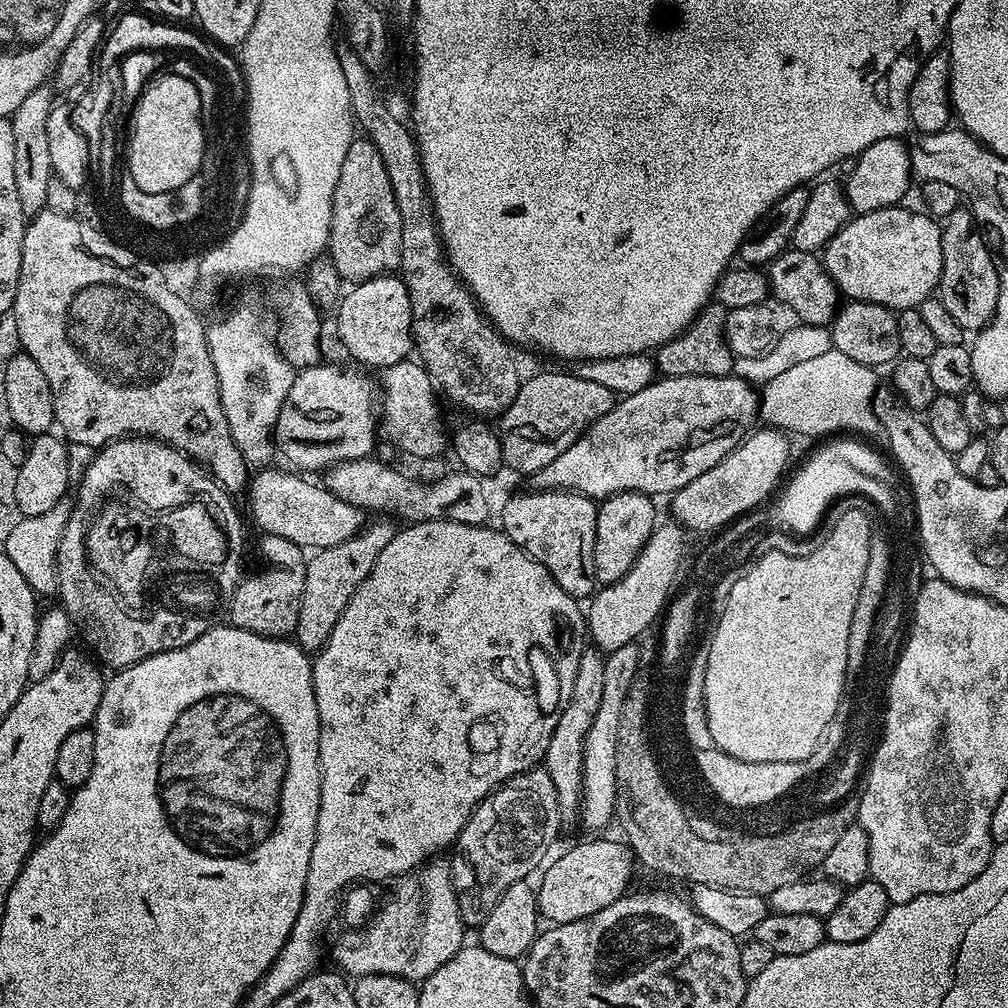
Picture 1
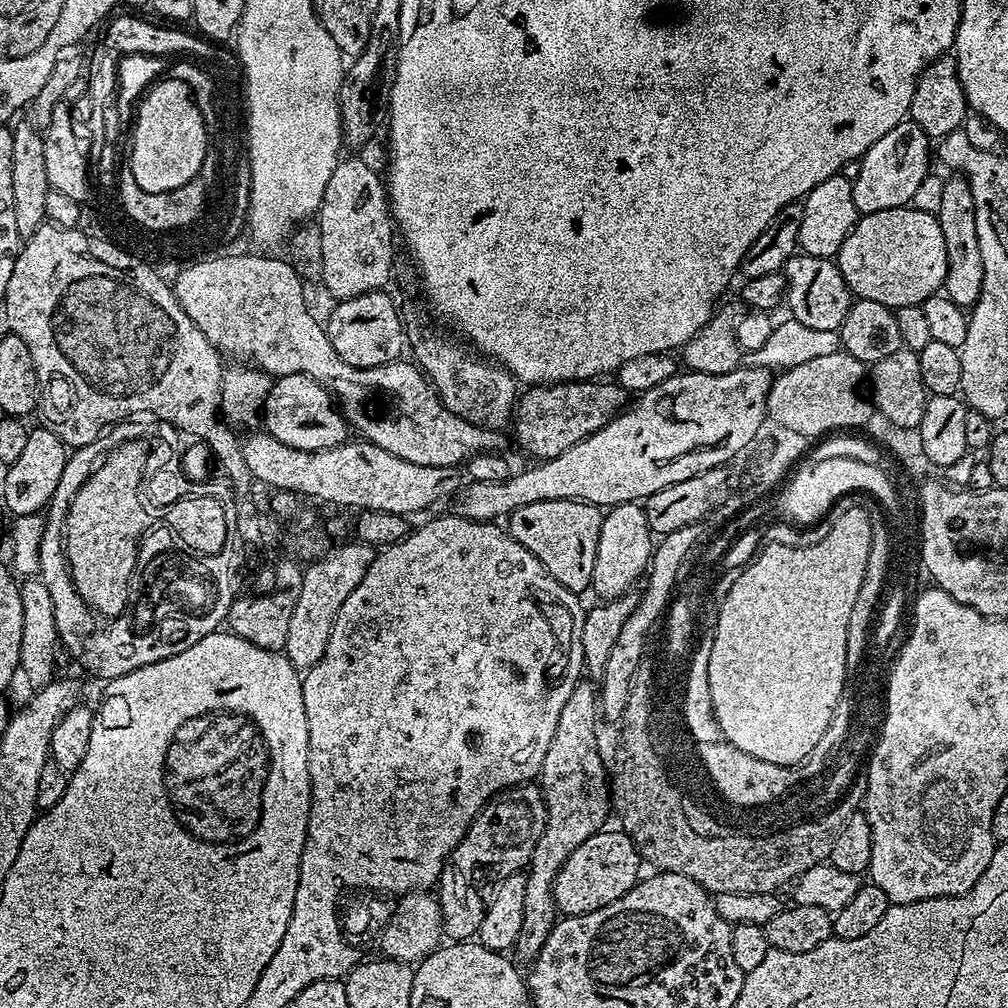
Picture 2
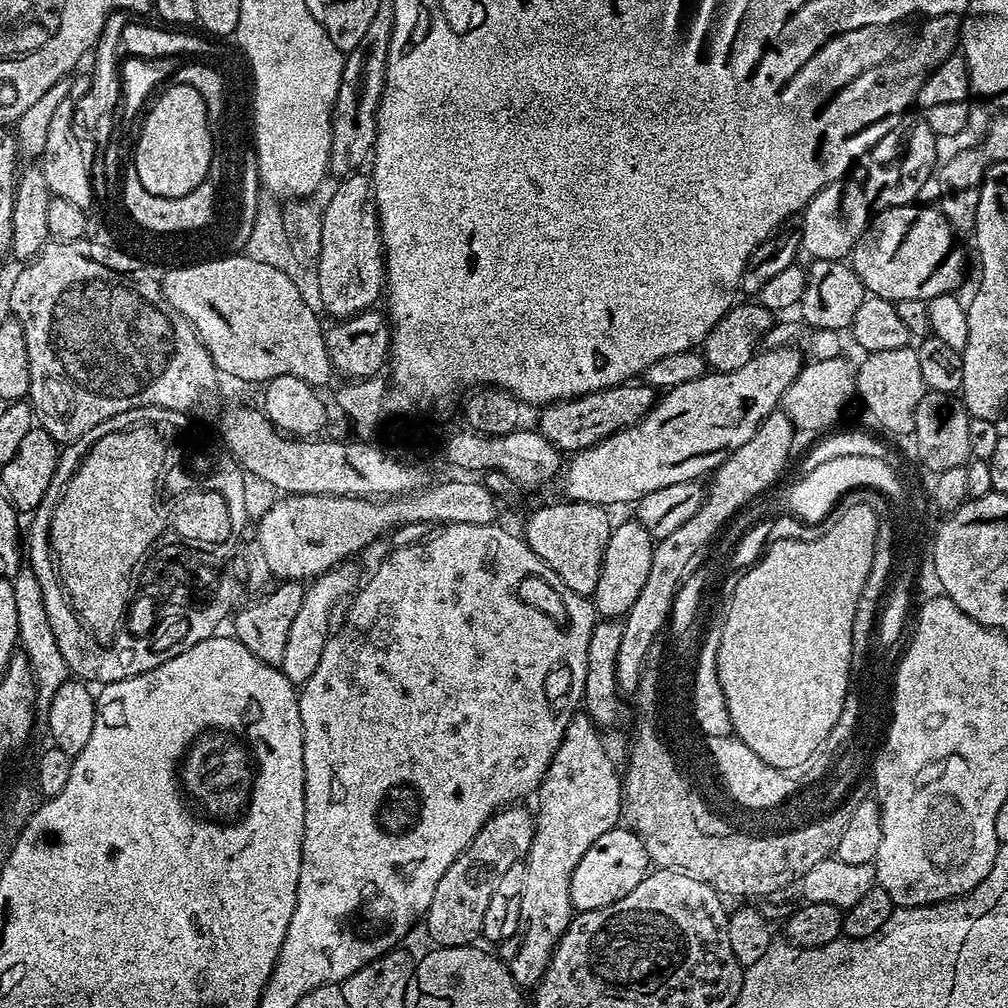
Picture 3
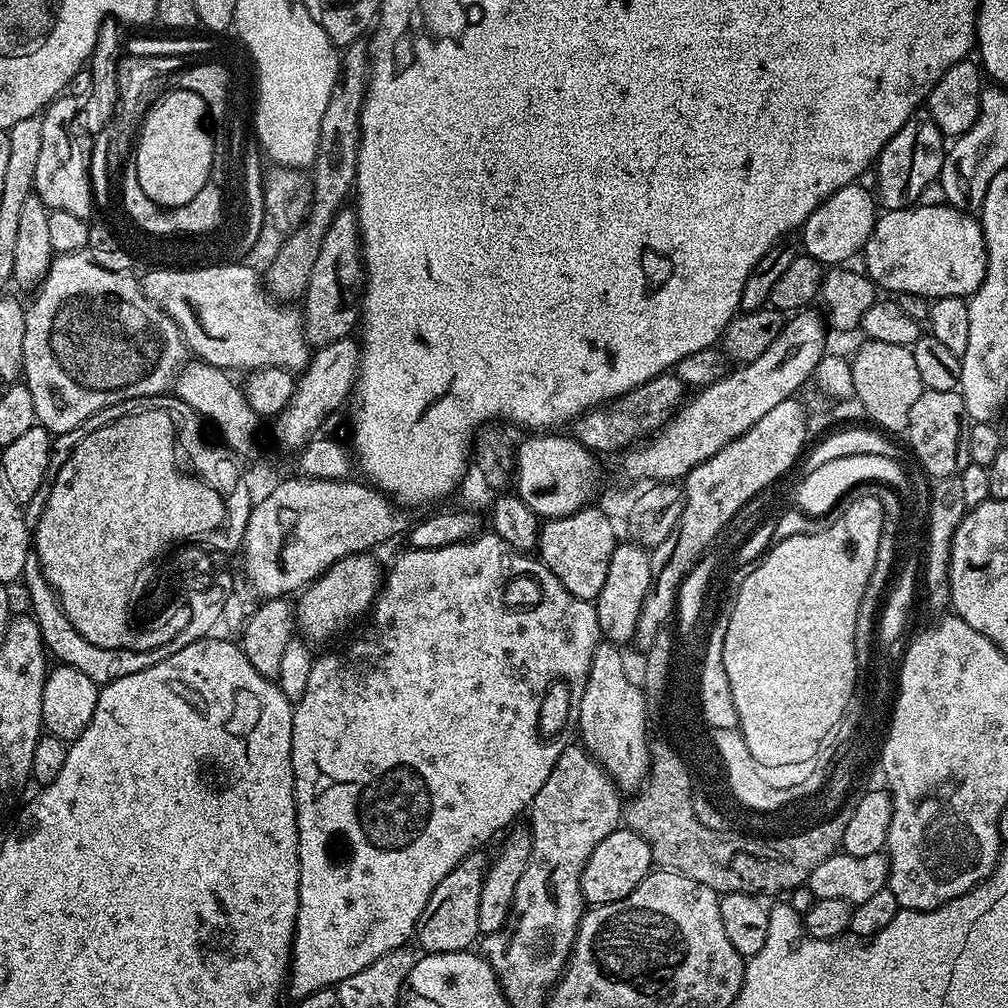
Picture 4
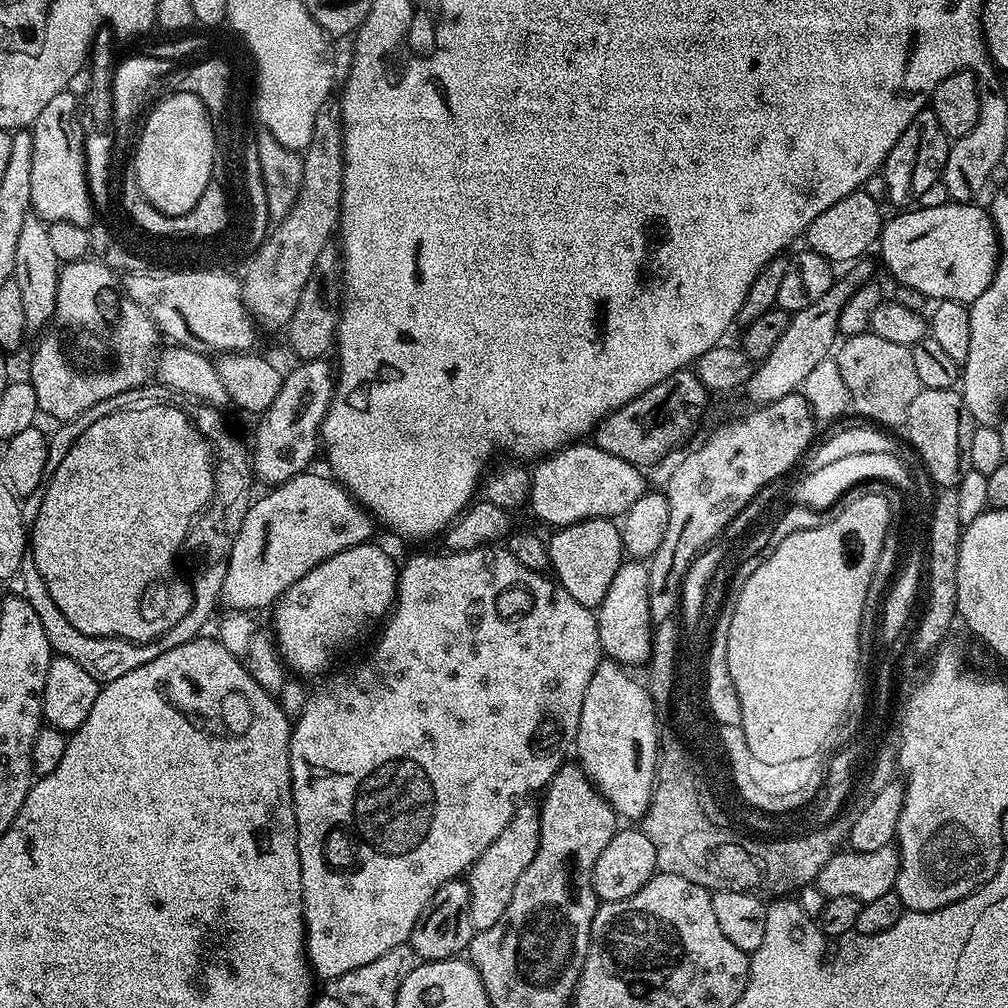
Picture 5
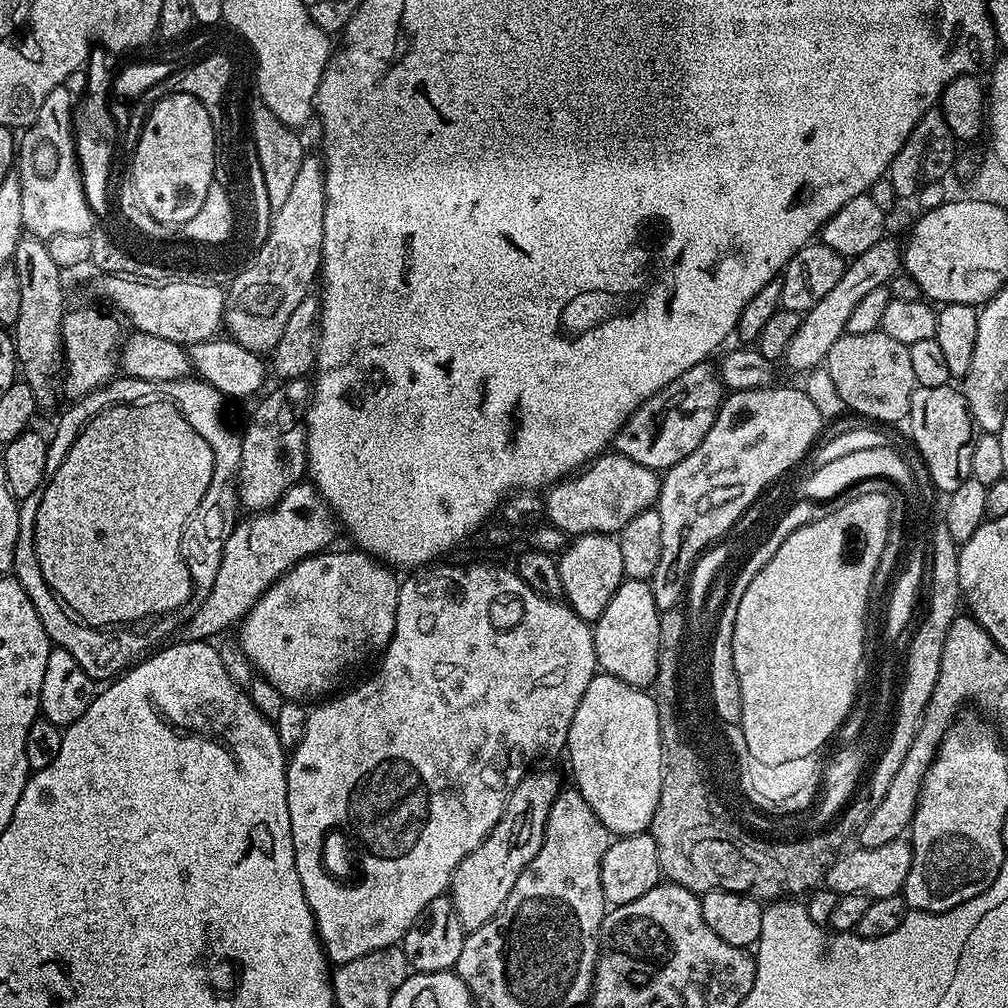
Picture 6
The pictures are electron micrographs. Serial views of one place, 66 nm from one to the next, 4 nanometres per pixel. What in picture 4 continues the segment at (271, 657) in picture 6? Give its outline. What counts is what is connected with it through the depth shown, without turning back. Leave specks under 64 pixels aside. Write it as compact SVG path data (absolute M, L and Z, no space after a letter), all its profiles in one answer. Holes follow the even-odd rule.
M359 552L334 562L313 584L299 593L300 601L294 604L294 620L304 633L303 639L328 640L335 632L348 628L359 616L371 613L382 587L382 568L376 565L375 555Z

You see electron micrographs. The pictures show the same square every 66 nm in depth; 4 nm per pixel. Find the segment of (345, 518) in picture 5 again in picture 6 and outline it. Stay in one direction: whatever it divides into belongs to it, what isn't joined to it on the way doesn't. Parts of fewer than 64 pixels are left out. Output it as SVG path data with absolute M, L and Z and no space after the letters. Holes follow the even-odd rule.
M293 483L272 508L257 511L249 520L241 519L225 542L221 565L210 592L201 606L182 627L186 640L208 640L219 632L239 625L250 609L278 578L282 578L299 560L331 549L338 532L338 521L315 484Z

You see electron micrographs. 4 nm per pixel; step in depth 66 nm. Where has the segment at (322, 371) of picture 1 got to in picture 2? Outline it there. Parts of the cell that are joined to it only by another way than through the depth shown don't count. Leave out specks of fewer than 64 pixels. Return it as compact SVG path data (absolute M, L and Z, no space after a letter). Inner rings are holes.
M284 375L277 379L264 403L262 424L280 442L307 452L333 448L347 439L348 424L335 399L327 388L308 375Z

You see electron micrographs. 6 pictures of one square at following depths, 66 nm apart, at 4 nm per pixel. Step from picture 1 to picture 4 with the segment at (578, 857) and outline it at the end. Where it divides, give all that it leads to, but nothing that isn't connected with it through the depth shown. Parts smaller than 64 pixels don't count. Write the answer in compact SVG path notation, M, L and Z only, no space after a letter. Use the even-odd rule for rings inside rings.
M627 826L615 828L598 846L594 846L594 854L586 862L580 875L580 885L584 895L584 903L588 906L609 904L626 898L653 871L652 851L645 840L637 832Z

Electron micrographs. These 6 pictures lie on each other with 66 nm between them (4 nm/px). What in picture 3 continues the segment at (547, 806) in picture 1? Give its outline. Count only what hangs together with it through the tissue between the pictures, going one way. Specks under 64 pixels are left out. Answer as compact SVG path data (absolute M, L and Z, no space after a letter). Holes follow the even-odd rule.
M509 806L495 812L484 823L482 830L454 858L450 870L442 874L442 882L438 882L438 890L434 890L434 898L426 913L428 920L428 936L433 945L441 948L457 948L463 944L471 945L482 930L482 918L486 918L486 906L490 906L490 898L500 885L500 876L510 870L521 858L527 857L536 821L533 813L524 806Z

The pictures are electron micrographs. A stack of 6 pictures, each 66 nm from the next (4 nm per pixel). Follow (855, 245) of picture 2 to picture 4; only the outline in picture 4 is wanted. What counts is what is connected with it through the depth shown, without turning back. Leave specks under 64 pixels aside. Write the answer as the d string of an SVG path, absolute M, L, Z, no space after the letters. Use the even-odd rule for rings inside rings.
M917 203L910 208L889 208L877 215L874 230L864 244L863 260L863 271L875 282L877 289L884 291L885 288L888 294L918 294L934 301L947 296L971 298L984 281L988 252L984 248L981 221L975 215L951 208L946 203L938 206Z

